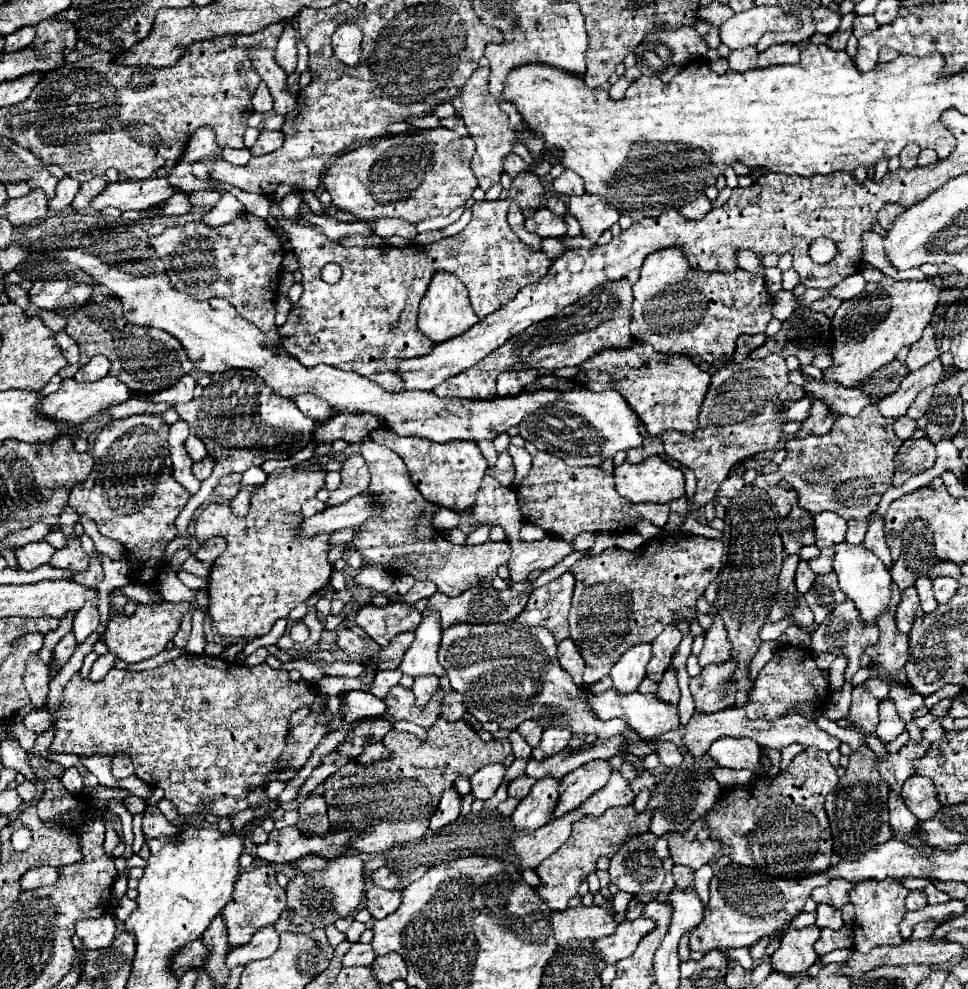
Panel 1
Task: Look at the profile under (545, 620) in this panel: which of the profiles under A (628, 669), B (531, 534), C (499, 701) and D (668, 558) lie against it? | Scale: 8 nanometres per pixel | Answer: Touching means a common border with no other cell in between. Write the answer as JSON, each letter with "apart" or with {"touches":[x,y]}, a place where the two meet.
{"A":"apart","B":"apart","C":{"touches":[537,626]},"D":{"touches":[570,601]}}

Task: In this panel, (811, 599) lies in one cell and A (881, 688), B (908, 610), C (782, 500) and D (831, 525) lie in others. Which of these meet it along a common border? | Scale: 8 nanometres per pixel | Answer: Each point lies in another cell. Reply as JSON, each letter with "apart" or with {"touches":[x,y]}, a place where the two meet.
{"A":"apart","B":"apart","C":"apart","D":"apart"}

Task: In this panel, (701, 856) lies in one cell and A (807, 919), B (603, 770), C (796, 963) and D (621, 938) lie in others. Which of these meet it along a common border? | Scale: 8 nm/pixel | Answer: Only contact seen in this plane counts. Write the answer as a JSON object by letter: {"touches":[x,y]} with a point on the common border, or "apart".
{"A":"apart","B":"apart","C":"apart","D":"apart"}

